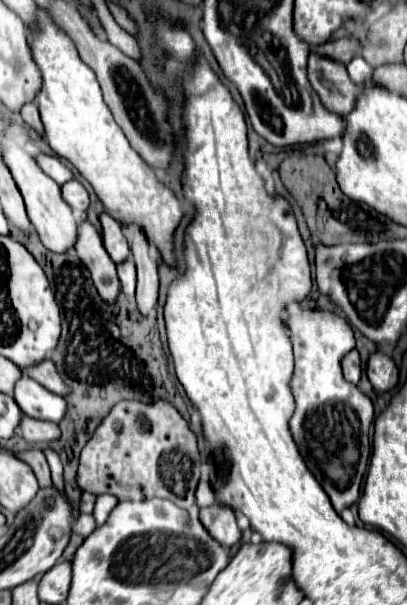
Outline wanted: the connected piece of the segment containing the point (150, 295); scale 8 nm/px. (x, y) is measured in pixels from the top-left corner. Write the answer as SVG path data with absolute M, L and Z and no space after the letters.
M124 225L124 229L132 231L132 251L134 251L134 261L138 269L138 287L136 287L138 309L144 315L150 315L158 301L158 265L144 233L138 227Z

